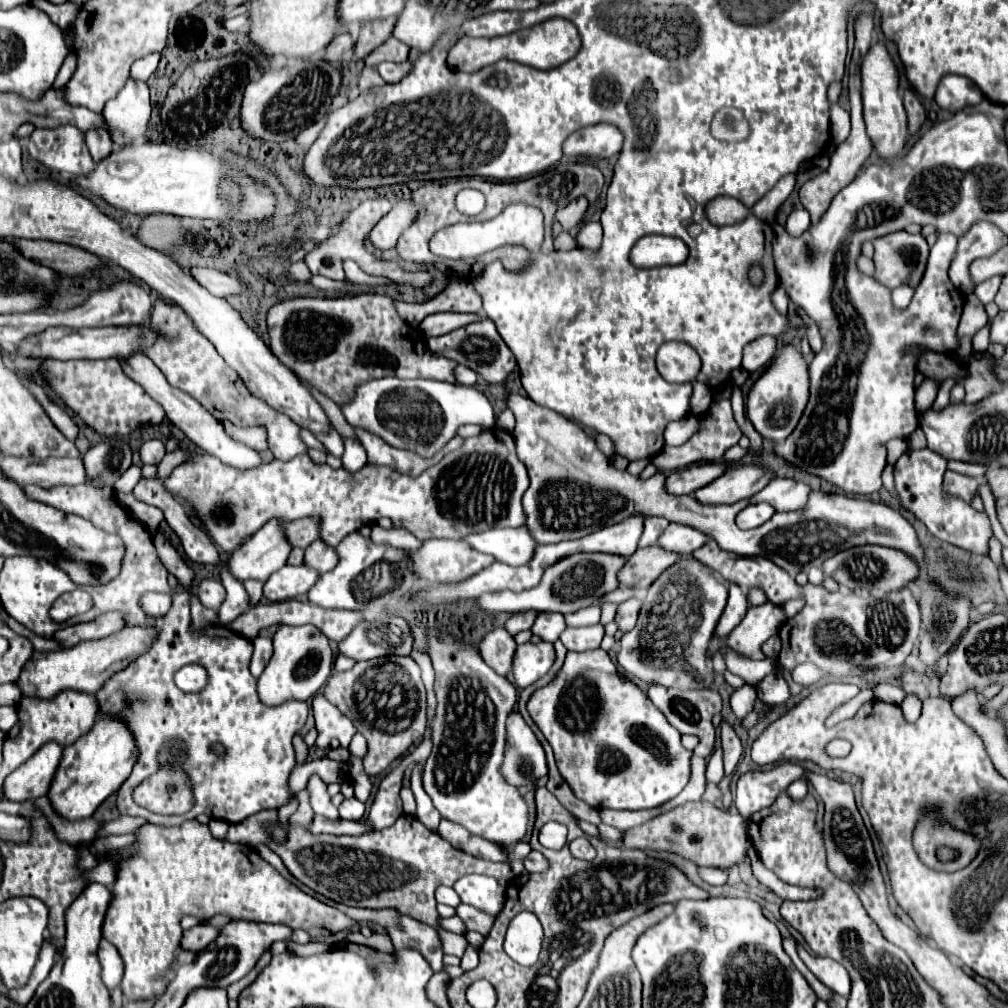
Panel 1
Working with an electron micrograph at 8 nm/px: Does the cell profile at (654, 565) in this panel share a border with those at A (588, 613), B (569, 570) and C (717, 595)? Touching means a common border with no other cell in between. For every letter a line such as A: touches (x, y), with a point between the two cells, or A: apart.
A: apart
B: touches (621, 570)
C: touches (661, 573)

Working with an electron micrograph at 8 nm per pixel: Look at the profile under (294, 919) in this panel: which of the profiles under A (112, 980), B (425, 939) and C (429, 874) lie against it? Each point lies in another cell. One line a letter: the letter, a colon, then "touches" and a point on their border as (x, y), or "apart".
A: touches (119, 954)
B: touches (354, 919)
C: touches (240, 843)

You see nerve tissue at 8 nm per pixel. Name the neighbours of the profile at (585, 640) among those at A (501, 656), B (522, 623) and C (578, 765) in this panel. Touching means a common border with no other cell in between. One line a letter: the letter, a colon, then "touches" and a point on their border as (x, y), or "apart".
A: apart
B: apart
C: touches (583, 651)

